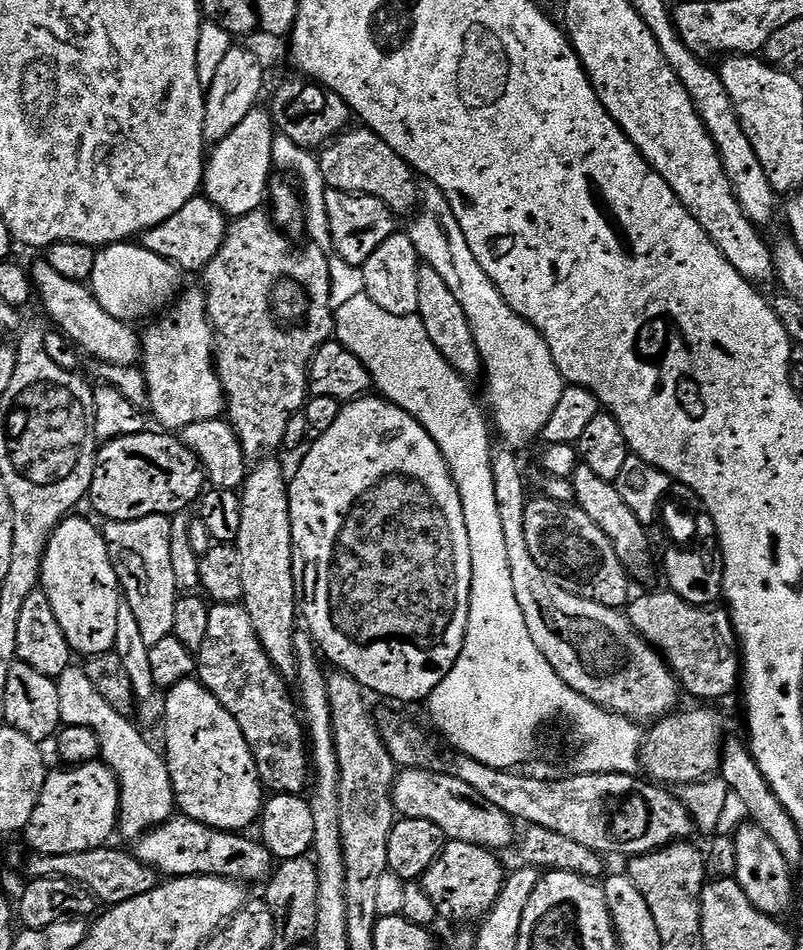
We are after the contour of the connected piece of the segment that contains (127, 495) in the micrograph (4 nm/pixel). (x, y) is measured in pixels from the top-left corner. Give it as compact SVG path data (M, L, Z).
M143 430L128 436L119 436L107 441L96 456L96 469L92 472L92 508L108 522L118 520L141 520L147 516L171 517L199 501L206 488L204 469L190 449L175 435L163 431Z

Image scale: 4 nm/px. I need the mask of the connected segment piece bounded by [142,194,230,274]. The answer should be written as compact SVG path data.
M197 194L193 200L186 202L186 206L182 206L182 210L178 210L178 214L166 218L166 222L149 228L143 233L142 247L170 261L173 266L180 269L181 273L200 274L216 257L229 227L230 224L225 214L209 199Z

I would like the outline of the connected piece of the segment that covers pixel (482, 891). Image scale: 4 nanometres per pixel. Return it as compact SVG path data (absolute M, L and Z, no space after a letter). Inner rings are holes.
M457 840L441 847L439 858L422 878L422 887L436 908L437 917L479 921L488 915L488 911L496 905L496 899L500 897L506 879L503 866L492 856L495 855L489 849Z

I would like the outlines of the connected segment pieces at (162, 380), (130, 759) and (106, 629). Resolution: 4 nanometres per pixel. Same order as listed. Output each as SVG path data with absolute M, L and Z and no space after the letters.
M199 289L190 290L179 298L158 319L151 321L141 335L142 365L148 388L148 400L163 429L178 432L194 422L221 417L226 406L224 391L215 371L214 337L207 317L207 297Z
M136 727L133 732L128 732L128 736L124 736L124 732L116 732L112 740L108 740L104 732L95 732L94 739L103 763L111 768L113 776L120 785L119 835L135 838L148 829L172 819L177 803L168 766L165 757L157 749L156 753L144 741L143 731Z
M76 515L61 520L60 525L52 531L44 551L40 583L68 647L73 653L80 655L81 652L81 657L87 658L116 648L122 589L108 557L108 544L101 529Z

